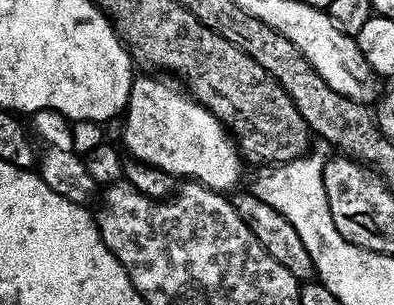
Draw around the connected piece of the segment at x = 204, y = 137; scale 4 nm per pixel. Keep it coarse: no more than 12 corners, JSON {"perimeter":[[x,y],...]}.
{"perimeter":[[133,76],[127,156],[217,191],[242,157],[179,84]]}

